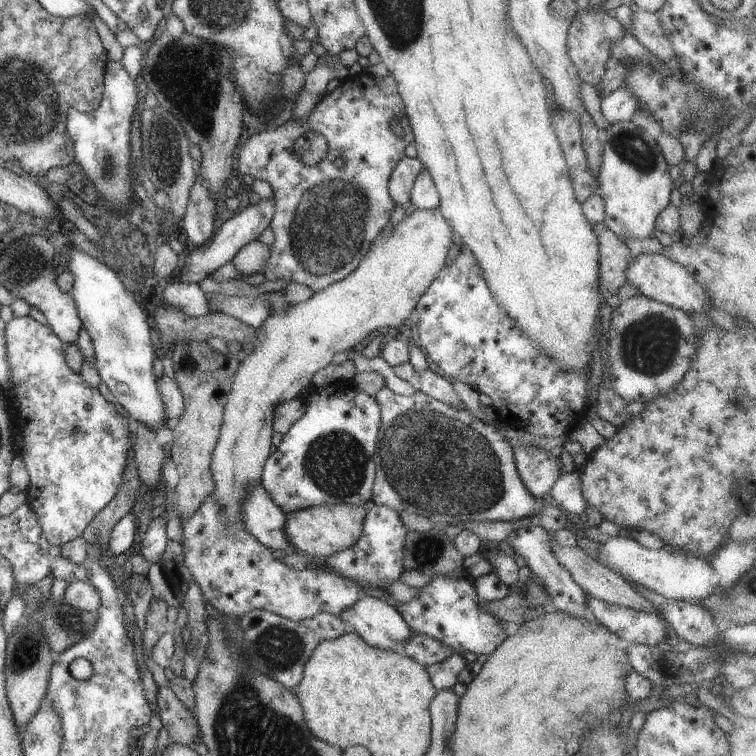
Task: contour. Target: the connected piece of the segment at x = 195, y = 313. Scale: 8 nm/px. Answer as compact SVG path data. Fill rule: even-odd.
M174 281L169 283L162 291L162 296L171 308L181 310L189 318L200 317L209 312L205 293L195 283L185 284Z

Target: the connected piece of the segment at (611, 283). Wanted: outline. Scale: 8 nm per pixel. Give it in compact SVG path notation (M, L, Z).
M605 224L591 225L591 230L597 238L599 254L599 284L597 290L603 298L617 295L619 288L625 284L625 270L631 264L633 257L622 239L615 236Z

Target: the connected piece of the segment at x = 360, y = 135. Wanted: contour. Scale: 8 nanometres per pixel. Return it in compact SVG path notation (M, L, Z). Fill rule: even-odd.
M365 70L345 77L333 90L325 92L303 120L289 118L275 130L261 131L243 140L237 152L235 173L239 176L249 174L267 182L274 197L273 216L269 223L274 242L269 247L267 262L261 270L265 280L284 280L306 286L313 292L321 292L329 284L353 272L373 240L388 226L394 208L387 188L389 174L404 156L403 149L411 141L413 131L405 116L395 79L389 75L373 77ZM391 120L399 120L403 136L395 136L391 132ZM305 132L317 132L327 142L327 154L315 166L305 166L297 156L293 156L293 142ZM336 159L343 160L341 168L334 165Z

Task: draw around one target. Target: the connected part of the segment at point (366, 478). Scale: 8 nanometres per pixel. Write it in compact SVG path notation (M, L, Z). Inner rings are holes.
M339 380L320 388L313 386L304 398L303 416L282 435L276 450L263 463L261 486L285 514L323 504L366 507L370 503L375 478L375 444L381 428L380 406L374 396L352 390L348 385L348 380Z

